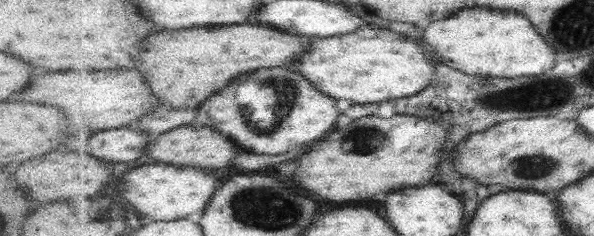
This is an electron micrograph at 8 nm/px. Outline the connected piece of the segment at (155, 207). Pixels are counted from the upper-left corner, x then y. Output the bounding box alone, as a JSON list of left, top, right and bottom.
[119,164,217,220]

